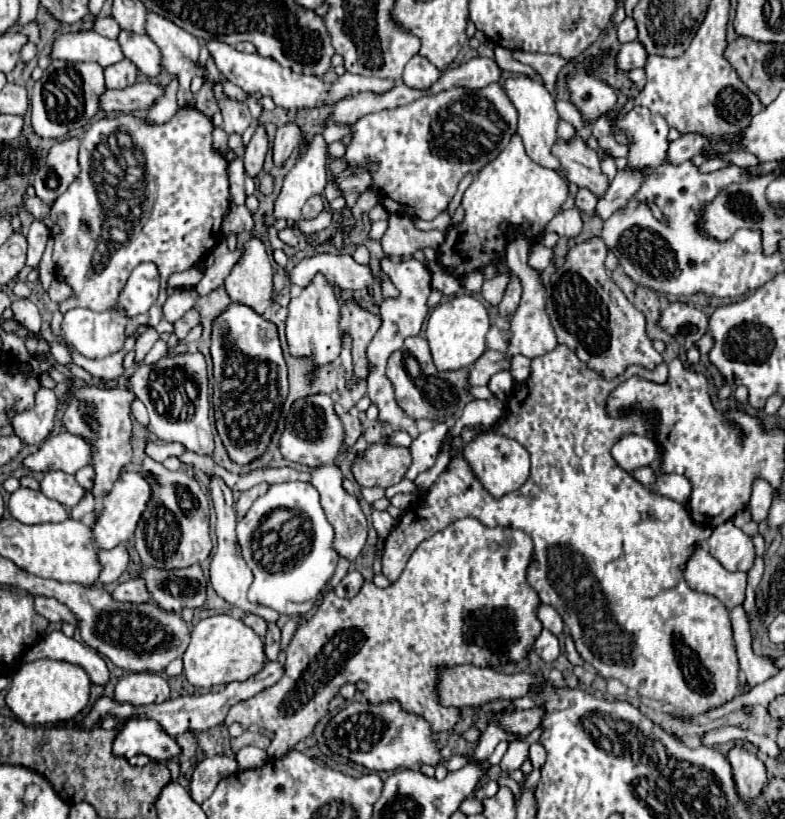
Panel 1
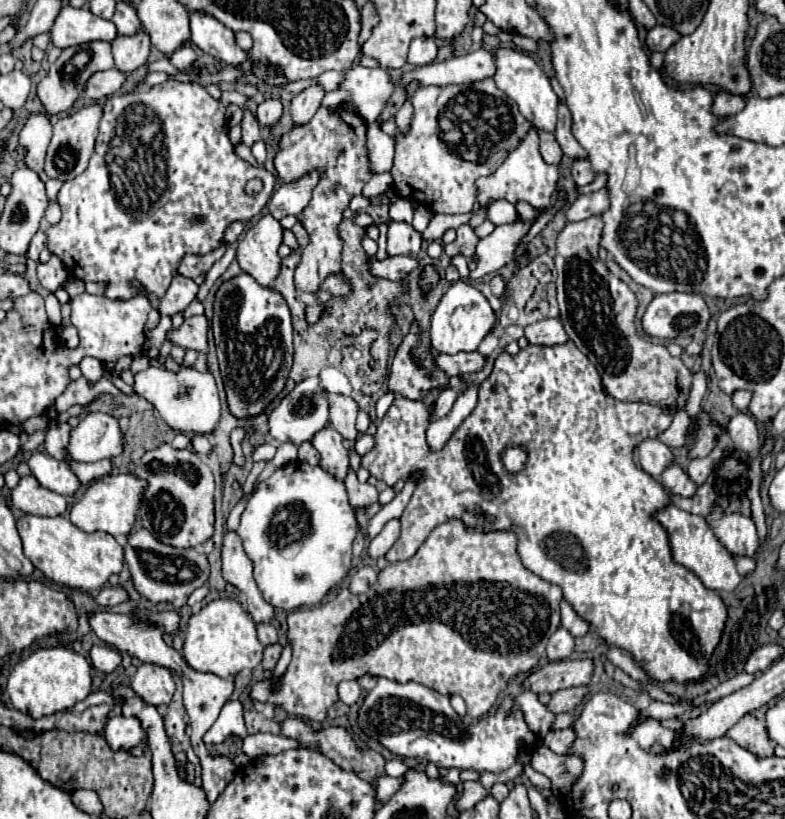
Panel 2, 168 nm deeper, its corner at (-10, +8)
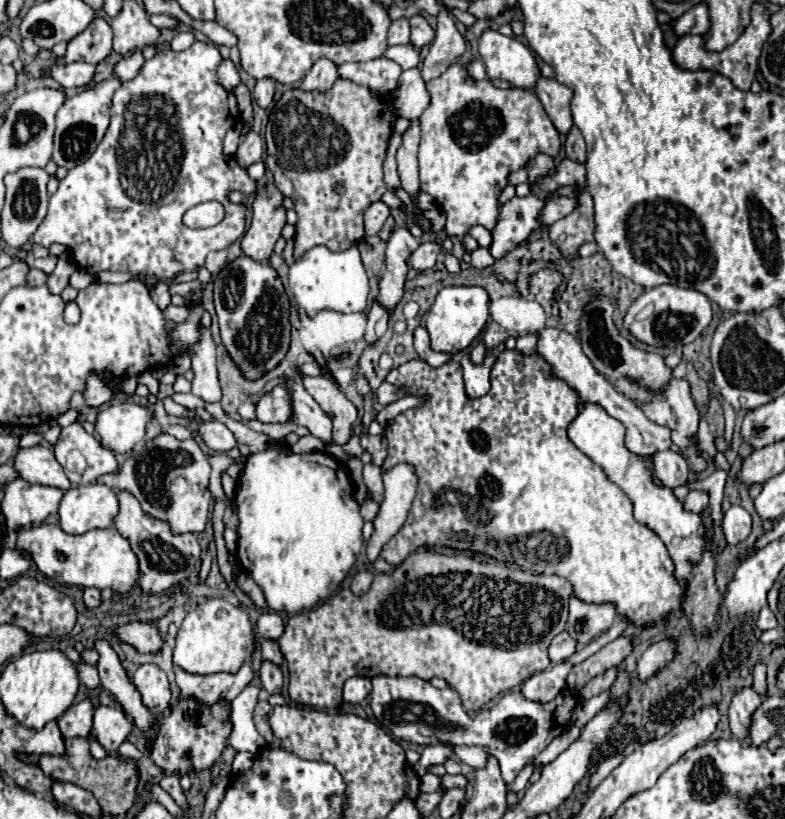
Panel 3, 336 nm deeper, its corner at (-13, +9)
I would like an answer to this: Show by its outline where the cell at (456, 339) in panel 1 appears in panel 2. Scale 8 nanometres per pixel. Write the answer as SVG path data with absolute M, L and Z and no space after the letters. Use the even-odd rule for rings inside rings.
M457 281L447 289L447 293L439 301L439 305L431 317L431 331L429 331L431 345L439 353L447 353L447 355L455 355L459 351L477 351L479 343L493 329L495 321L497 321L497 317L487 301L487 297L479 289L475 289L471 283Z

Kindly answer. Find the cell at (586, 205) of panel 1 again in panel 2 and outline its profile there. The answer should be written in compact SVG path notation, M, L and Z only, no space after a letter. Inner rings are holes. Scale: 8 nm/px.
M573 161L571 175L577 185L589 185L595 179L595 173L593 173L589 161Z

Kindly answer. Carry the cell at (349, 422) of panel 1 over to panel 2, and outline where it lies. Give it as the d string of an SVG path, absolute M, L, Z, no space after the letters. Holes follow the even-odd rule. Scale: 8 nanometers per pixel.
M329 395L331 403L331 425L343 435L343 439L357 439L359 431L355 429L357 403L345 395Z

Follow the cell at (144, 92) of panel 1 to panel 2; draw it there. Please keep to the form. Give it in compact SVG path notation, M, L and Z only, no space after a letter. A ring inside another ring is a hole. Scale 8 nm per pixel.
M109 69L109 71L99 71L95 73L85 89L85 95L95 99L95 101L103 101L107 97L111 97L113 93L119 93L119 89L125 83L125 75L119 69Z

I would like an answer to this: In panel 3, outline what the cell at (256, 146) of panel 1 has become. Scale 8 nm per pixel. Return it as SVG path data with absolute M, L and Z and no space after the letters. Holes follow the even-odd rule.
M256 80L256 86L254 86L254 92L252 92L254 100L258 102L260 108L268 108L272 98L274 98L274 80Z

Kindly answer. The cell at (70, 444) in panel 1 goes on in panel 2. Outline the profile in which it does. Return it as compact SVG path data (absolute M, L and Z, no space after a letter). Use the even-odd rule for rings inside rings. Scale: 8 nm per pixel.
M89 413L71 429L67 459L95 463L101 459L111 459L123 449L123 435L119 421L107 413Z

